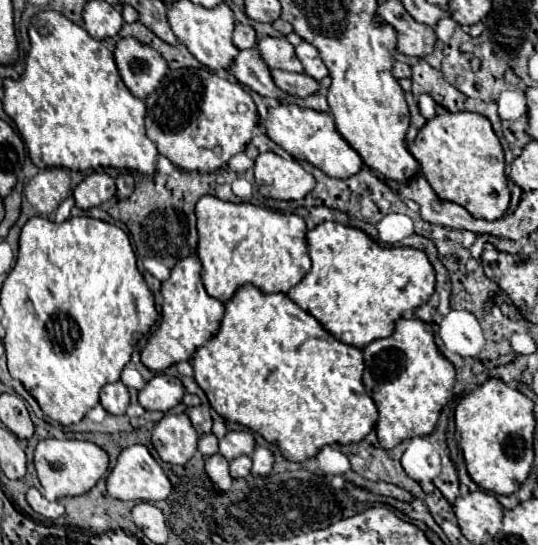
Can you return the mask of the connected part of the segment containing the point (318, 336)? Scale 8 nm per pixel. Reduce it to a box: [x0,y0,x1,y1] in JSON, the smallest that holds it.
[192,285,378,461]

